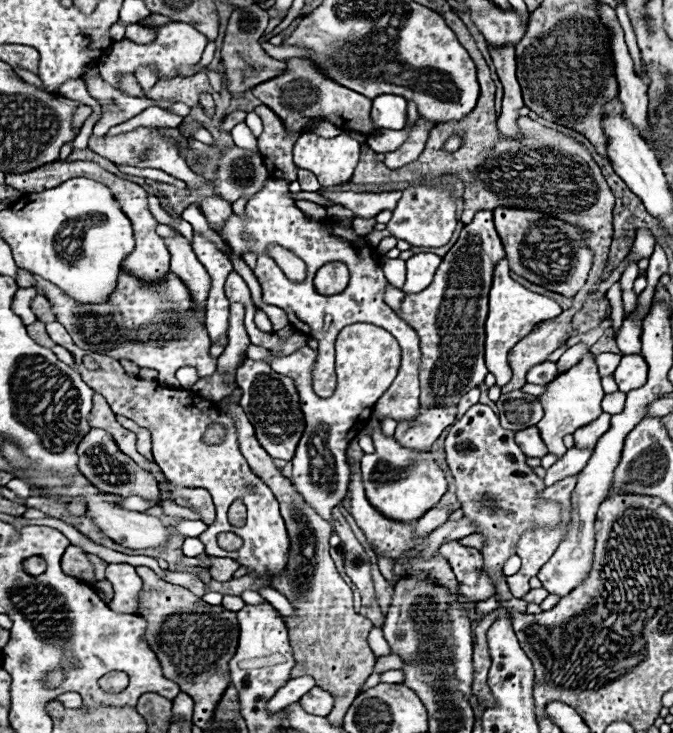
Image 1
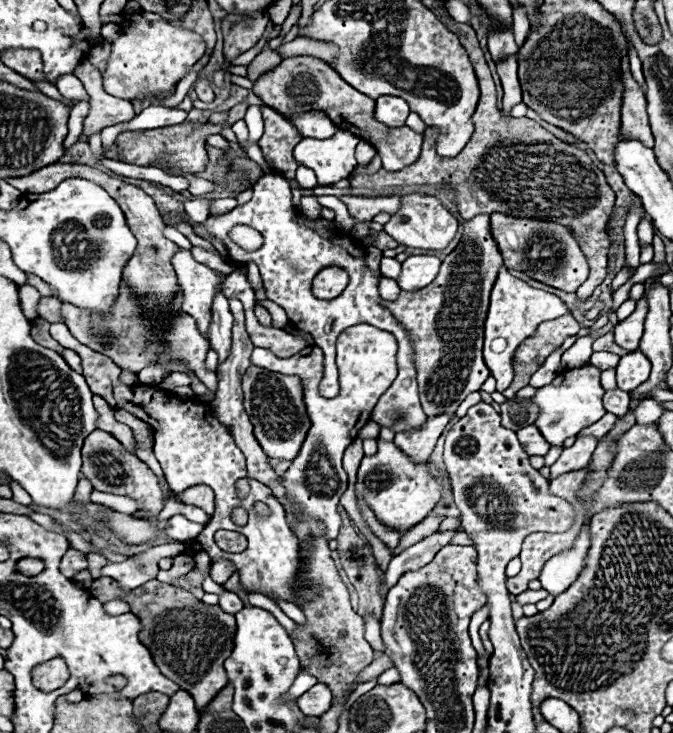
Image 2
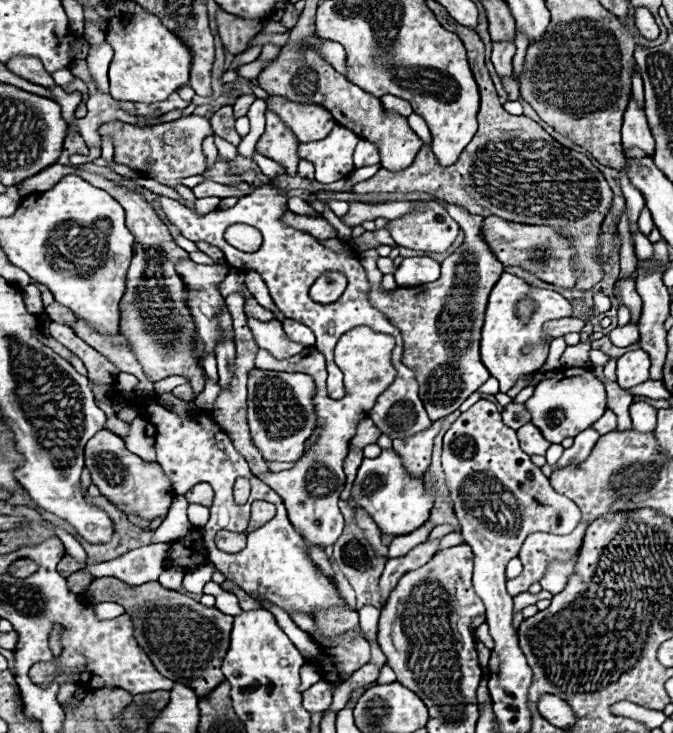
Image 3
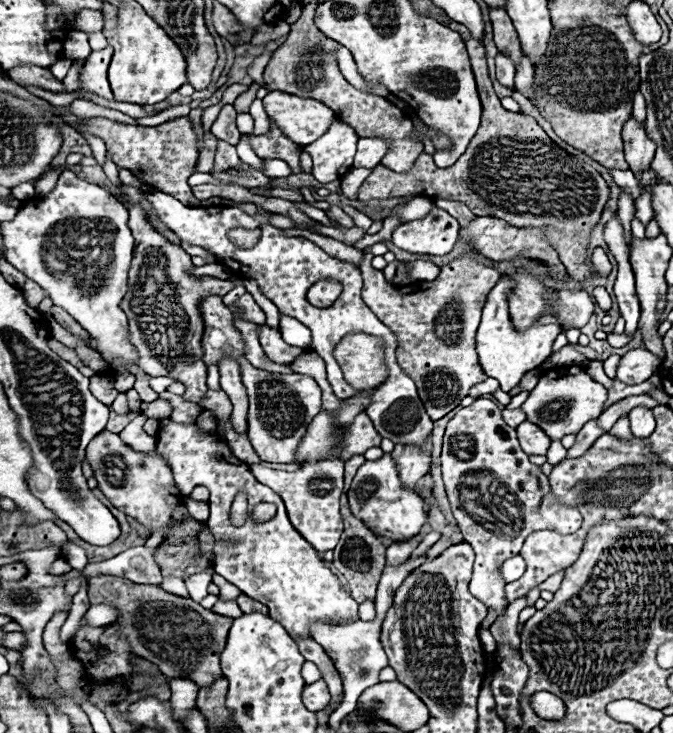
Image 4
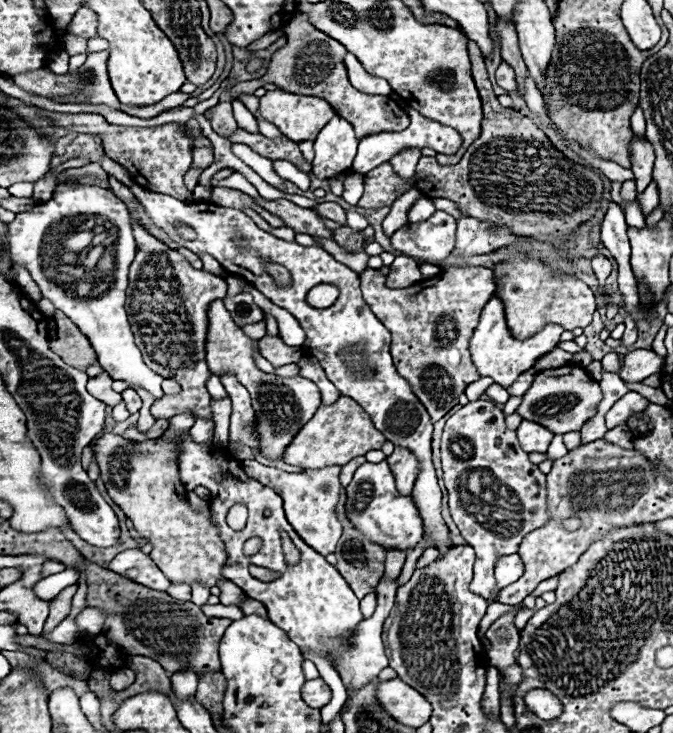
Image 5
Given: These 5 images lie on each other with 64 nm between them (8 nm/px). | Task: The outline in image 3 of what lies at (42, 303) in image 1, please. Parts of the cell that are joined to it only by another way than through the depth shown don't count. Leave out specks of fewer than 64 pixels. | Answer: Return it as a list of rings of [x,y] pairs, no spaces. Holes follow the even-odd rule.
[[[52,302],[50,308],[44,308],[44,312],[52,322],[60,322],[60,324],[68,324],[68,326],[72,326],[72,322],[74,322],[74,316],[70,314],[70,310],[58,302]]]

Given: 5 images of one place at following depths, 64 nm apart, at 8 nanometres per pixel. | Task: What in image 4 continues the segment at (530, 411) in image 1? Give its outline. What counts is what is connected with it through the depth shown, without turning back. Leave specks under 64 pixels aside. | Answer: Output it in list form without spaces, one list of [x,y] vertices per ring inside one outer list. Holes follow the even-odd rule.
[[[504,408],[504,410],[502,410],[502,416],[504,416],[506,424],[512,426],[512,428],[516,428],[518,424],[522,424],[522,422],[526,420],[526,414],[524,414],[520,408],[516,408],[516,410],[508,410],[508,408]]]

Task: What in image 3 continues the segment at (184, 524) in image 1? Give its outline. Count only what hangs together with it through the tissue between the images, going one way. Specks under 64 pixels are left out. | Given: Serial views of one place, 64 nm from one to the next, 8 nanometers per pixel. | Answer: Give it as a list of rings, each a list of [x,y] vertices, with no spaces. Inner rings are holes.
[[[174,496],[174,502],[170,506],[166,520],[154,530],[152,542],[174,542],[196,528],[194,524],[188,522],[186,506],[188,506],[188,502],[184,500],[184,496]]]

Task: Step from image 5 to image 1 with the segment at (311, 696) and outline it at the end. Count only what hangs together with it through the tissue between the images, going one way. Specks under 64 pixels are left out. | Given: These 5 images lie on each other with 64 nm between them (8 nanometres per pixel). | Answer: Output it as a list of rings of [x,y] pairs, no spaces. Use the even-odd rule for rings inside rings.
[[[314,686],[306,696],[302,696],[300,704],[306,712],[312,712],[316,716],[328,716],[332,712],[332,706],[334,706],[334,696],[326,690]]]

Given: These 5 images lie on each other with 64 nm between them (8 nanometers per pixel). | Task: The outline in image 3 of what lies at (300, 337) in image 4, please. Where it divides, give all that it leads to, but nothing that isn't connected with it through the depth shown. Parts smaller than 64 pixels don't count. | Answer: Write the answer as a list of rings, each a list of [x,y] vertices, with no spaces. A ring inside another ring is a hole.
[[[286,318],[282,322],[282,326],[284,326],[290,340],[294,340],[298,344],[304,344],[304,346],[314,346],[314,334],[312,334],[310,328],[306,328],[306,326],[298,324],[296,320],[290,320],[290,318]]]

